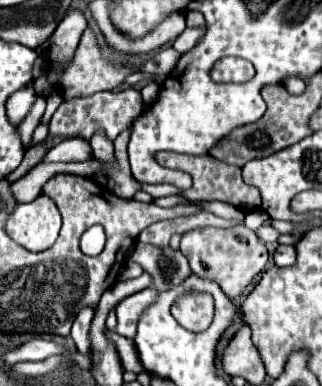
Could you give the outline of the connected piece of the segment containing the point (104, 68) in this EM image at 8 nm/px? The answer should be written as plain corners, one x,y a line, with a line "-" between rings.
87,28
73,60
69,62
65,72
61,72
59,88
65,100
79,98
79,96
91,96
101,90
113,90
131,72
133,72
131,68
105,62
101,58
93,32

